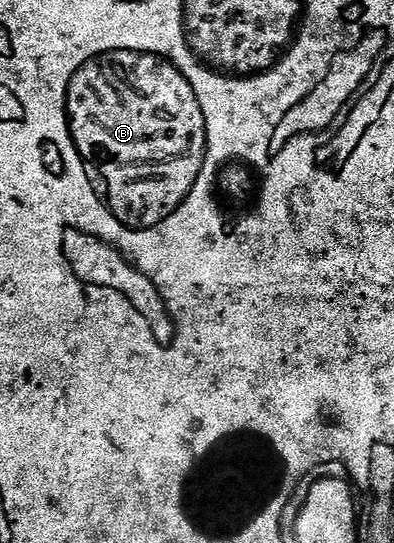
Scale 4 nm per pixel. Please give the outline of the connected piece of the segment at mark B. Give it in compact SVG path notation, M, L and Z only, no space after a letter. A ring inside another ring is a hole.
M109 50L108 52L96 52L96 56L92 56L92 60L85 62L83 66L76 72L72 72L72 76L68 76L68 84L65 85L65 91L63 93L63 107L64 107L64 121L66 121L67 137L69 139L70 146L74 151L74 156L79 157L78 166L81 166L81 175L85 177L85 182L92 192L96 193L96 200L99 201L102 206L102 210L106 211L106 214L110 214L111 218L114 218L116 222L121 224L124 222L130 222L130 224L151 224L157 222L162 218L166 211L173 209L177 205L178 198L181 197L182 193L186 193L189 189L190 182L196 182L196 178L200 174L201 166L204 164L205 152L206 152L206 121L204 116L200 112L200 100L196 100L196 92L192 92L192 84L188 84L188 80L184 80L184 76L176 67L167 62L166 59L156 56L155 54L149 54L148 52L136 52L135 50Z

